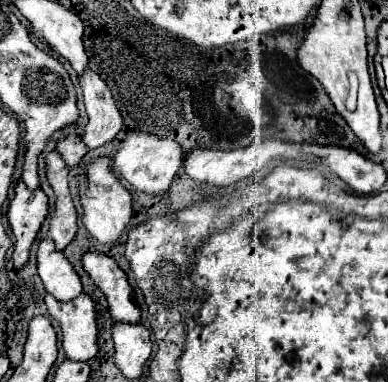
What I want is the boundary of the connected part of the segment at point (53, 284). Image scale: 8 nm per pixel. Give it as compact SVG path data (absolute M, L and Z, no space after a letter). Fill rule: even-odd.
M51 238L41 240L37 250L37 266L45 290L61 302L69 302L69 298L77 298L77 294L83 292L77 272L65 254L55 250Z

